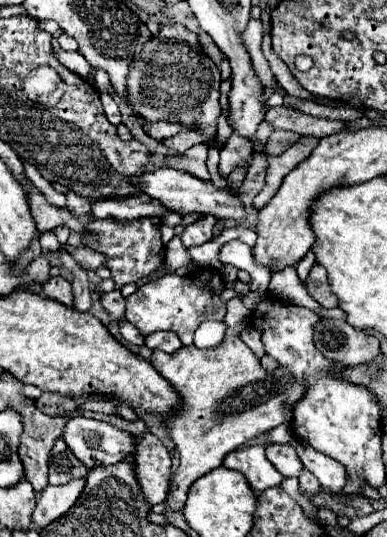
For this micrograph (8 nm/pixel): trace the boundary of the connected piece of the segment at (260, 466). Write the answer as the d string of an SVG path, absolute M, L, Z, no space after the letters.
M250 445L230 451L224 457L224 467L244 473L256 493L262 493L270 487L280 487L286 479L282 477L282 473L278 473L278 469L270 465L270 461L266 461L265 447L261 445Z

